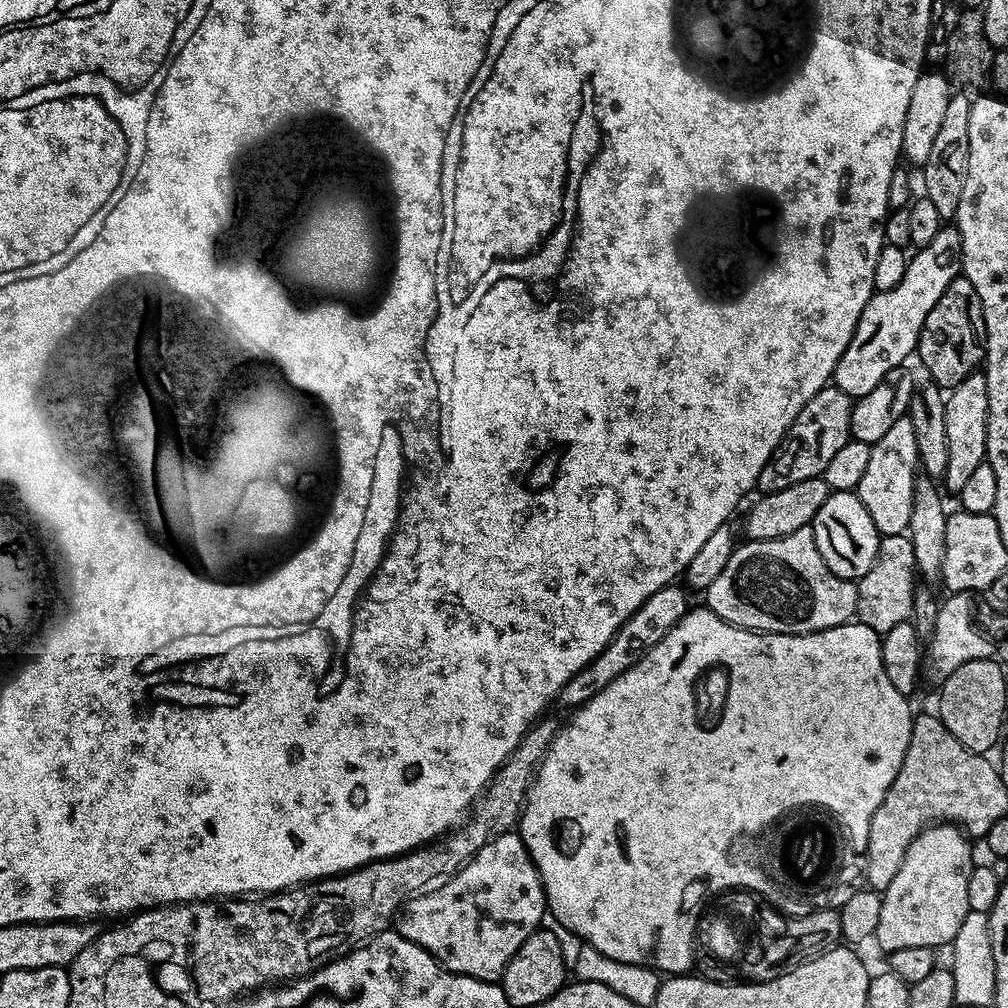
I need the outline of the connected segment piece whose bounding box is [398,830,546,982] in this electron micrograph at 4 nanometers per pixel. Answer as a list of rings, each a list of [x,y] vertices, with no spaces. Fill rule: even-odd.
[[[513,830],[482,846],[468,865],[457,868],[443,884],[423,894],[413,895],[403,905],[404,925],[399,925],[398,931],[410,942],[422,946],[446,970],[496,982],[503,977],[510,958],[514,958],[522,942],[526,942],[526,938],[530,938],[530,934],[541,927],[545,915],[546,901],[540,875],[532,859],[528,857],[519,831]]]

